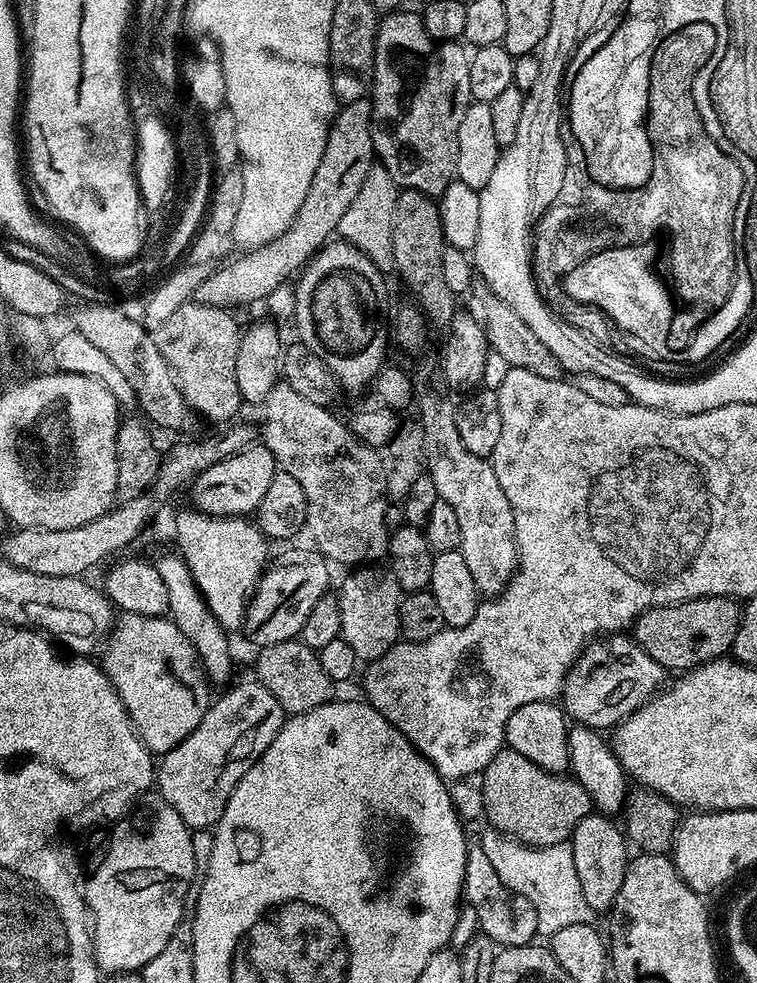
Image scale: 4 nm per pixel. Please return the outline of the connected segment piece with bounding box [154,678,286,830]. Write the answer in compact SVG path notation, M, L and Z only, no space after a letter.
M252 678L245 684L235 684L224 690L229 692L222 693L217 700L215 697L209 703L202 722L194 726L190 735L182 738L182 742L178 742L174 750L159 757L158 767L154 772L154 788L155 791L160 791L159 799L178 810L178 818L182 818L189 830L208 830L220 821L226 810L226 802L230 802L230 794L234 794L234 786L238 786L246 770L250 770L250 766L254 766L254 762L258 762L260 755L268 749L270 742L274 742L286 719L284 708L278 706L278 698L274 698L274 694L266 690L266 686Z

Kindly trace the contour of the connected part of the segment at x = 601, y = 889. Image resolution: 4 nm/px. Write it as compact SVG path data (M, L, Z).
M593 814L582 818L582 822L578 822L570 837L574 870L578 870L578 883L582 885L582 894L586 902L596 914L608 914L615 908L618 890L622 890L622 878L626 878L626 870L630 863L629 841L621 825L612 820L615 819L608 814Z

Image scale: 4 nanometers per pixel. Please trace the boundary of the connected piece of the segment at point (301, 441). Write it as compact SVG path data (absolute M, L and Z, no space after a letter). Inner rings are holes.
M283 380L276 382L274 390L265 398L261 410L264 414L261 443L274 454L279 471L298 480L306 495L307 522L305 529L316 542L315 547L331 563L346 564L348 568L364 566L384 558L388 550L389 528L386 528L385 486L381 453L357 439L341 418L336 418L331 409L318 406L302 395L295 393Z

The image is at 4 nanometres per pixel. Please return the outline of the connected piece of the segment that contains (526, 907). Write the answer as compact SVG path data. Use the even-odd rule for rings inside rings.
M479 846L469 847L462 896L466 904L475 909L479 931L494 938L494 942L499 944L501 949L520 948L537 939L538 910L530 906L530 898L510 890L510 886L506 886L506 882L498 878L490 858L486 858L486 854Z

